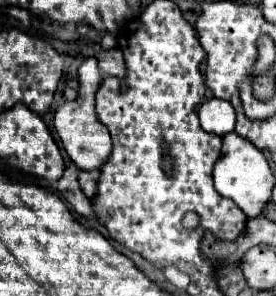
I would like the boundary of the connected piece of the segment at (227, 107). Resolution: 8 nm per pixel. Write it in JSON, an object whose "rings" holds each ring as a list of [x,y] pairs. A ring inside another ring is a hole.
{"rings":[[[211,98],[201,104],[199,122],[205,132],[223,136],[227,132],[233,132],[233,128],[235,128],[235,110],[233,110],[231,102]]]}

